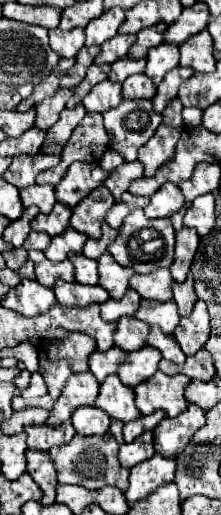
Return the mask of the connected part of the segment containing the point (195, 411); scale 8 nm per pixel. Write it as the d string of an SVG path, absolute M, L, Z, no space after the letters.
M188 405L182 415L174 419L164 417L162 423L158 423L154 429L154 447L160 455L174 459L184 451L200 427L204 427L204 411L196 405Z

